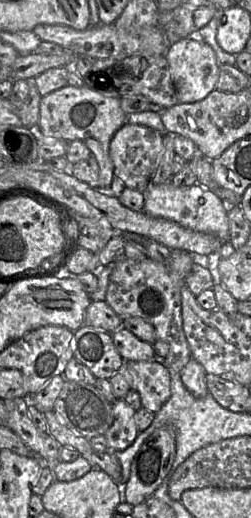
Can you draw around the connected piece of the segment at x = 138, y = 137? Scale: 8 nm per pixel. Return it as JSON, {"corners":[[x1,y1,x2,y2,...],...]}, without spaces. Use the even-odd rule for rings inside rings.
{"corners":[[125,122,116,131,109,144,109,155,114,165,114,175,130,189,144,191,158,165,163,150,164,136,150,127]]}

